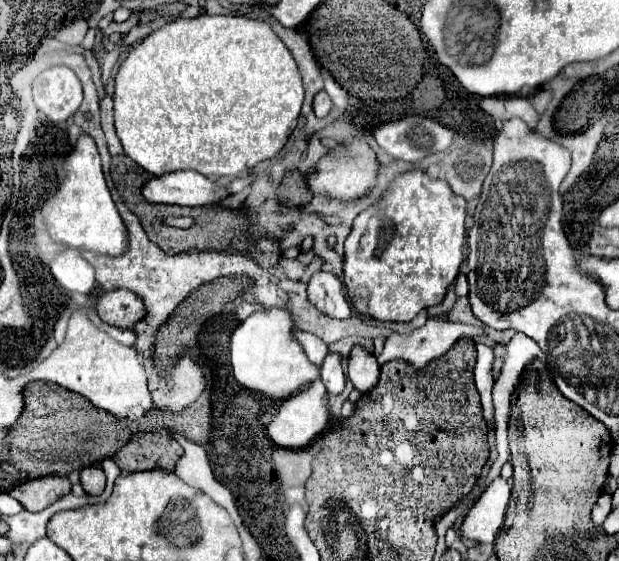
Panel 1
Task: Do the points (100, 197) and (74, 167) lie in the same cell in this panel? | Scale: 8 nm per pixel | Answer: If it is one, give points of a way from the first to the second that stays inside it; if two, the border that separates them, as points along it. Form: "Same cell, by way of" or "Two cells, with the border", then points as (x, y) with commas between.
Same cell, by way of (83, 179)

